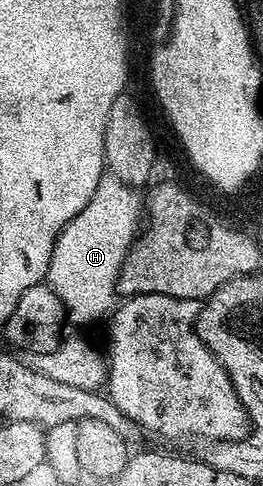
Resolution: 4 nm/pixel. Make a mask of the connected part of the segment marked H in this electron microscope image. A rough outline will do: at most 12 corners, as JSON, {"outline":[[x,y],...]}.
{"outline":[[105,174],[58,234],[46,282],[103,321],[145,201]]}

